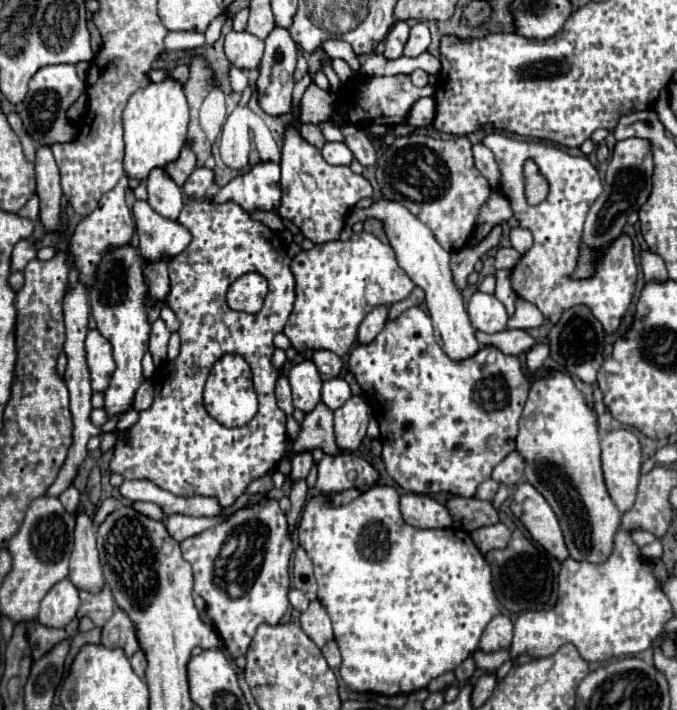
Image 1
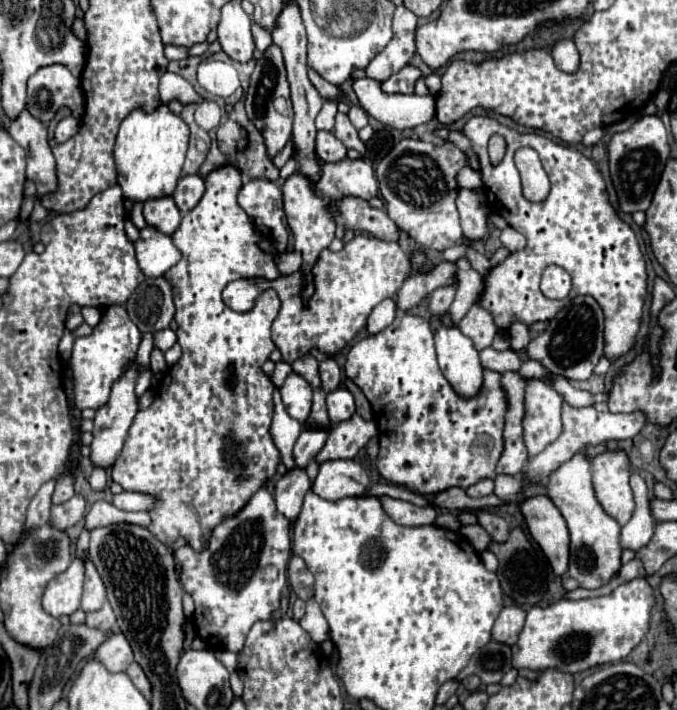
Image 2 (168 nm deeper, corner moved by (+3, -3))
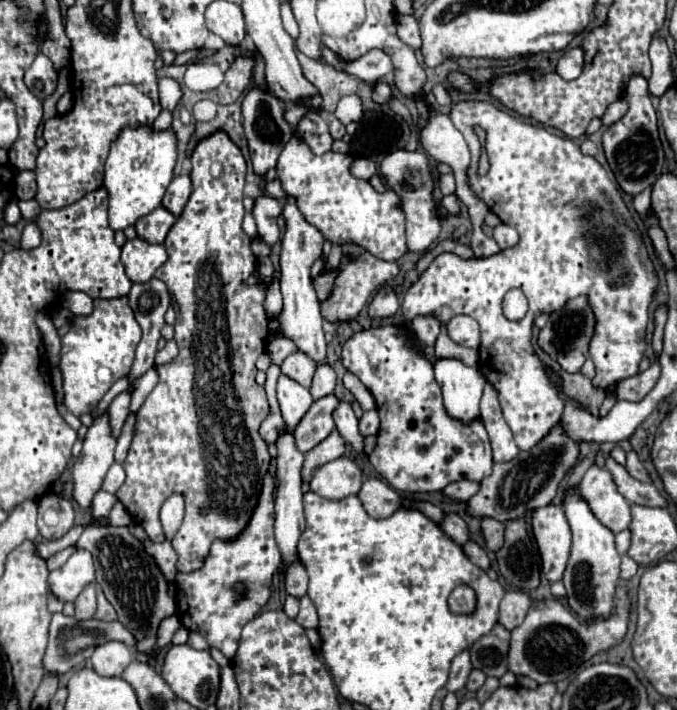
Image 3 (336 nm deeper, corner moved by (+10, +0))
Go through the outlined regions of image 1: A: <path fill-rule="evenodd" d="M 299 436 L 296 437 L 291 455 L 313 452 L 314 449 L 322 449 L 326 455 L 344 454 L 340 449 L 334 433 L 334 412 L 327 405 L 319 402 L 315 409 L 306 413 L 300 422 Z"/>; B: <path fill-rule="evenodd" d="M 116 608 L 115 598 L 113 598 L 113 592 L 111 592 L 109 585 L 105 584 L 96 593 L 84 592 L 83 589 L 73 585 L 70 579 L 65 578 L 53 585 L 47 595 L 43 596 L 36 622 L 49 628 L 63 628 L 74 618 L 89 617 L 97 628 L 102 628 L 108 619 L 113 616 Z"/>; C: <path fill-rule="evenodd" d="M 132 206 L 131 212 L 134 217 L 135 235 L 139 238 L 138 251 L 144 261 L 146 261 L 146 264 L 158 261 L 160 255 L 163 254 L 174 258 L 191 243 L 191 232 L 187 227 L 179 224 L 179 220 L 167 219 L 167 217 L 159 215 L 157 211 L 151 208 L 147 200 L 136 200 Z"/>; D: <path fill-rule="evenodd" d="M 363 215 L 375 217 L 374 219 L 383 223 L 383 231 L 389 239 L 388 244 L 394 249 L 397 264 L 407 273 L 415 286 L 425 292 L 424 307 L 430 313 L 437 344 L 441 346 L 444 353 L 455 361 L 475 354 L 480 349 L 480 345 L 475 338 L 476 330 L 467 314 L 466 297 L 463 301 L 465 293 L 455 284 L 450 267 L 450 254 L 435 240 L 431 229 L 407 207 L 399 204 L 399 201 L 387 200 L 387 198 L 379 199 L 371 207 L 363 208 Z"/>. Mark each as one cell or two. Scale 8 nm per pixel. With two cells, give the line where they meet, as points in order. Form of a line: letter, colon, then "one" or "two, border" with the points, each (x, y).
A: one
B: two, border (78, 588), (80, 602), (75, 614), (76, 617)
C: one
D: one

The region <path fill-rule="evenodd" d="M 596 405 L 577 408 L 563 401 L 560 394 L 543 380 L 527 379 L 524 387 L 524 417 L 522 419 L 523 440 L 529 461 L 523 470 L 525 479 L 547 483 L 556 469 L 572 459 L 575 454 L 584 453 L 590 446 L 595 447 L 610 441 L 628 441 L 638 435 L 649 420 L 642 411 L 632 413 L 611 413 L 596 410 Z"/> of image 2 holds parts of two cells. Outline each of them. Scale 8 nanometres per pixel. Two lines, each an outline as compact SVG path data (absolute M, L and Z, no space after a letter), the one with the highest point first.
M527 379L524 387L523 440L529 459L537 456L562 433L563 399L543 380Z
M563 401L561 409L561 419L563 422L562 433L544 451L539 452L537 456L529 459L523 470L525 479L546 484L550 475L556 472L556 469L561 464L565 464L565 462L572 459L575 454L584 453L585 449L590 448L590 446L595 447L600 444L609 443L610 441L628 441L628 439L634 438L634 436L643 431L645 426L649 424L648 418L642 411L611 413L606 409L603 409L604 412L600 412L600 410L596 410L597 408L600 407L591 405L577 408Z

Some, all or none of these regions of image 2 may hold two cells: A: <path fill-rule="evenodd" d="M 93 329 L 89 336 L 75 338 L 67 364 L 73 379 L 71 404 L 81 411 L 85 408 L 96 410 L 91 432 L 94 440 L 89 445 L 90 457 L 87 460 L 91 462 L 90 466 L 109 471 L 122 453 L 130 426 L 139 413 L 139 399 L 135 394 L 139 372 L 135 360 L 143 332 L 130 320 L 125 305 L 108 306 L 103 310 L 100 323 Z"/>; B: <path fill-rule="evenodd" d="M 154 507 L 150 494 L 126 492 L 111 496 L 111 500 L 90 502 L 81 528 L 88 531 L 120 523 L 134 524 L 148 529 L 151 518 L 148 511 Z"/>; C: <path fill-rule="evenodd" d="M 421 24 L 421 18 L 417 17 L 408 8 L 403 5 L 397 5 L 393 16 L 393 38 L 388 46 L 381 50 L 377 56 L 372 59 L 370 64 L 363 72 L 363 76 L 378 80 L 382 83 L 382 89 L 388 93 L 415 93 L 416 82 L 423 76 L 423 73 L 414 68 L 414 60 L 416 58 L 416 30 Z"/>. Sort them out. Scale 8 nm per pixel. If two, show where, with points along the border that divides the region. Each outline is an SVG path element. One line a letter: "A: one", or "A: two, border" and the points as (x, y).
A: two, border (134, 363), (112, 385), (107, 401), (96, 410)
B: two, border (111, 500), (112, 503), (121, 509), (147, 511)
C: two, border (412, 63), (404, 65), (381, 82)

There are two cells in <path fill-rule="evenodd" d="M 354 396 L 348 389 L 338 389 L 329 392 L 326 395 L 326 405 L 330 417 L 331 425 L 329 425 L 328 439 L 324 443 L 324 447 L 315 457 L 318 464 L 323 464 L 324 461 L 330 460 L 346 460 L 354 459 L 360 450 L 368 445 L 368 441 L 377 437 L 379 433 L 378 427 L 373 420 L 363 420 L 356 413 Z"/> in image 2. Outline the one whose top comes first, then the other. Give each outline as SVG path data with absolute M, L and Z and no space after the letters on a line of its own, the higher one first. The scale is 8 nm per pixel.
M341 387L327 393L326 405L331 424L337 424L337 422L344 422L344 420L352 418L352 415L356 413L354 400L353 394L348 389L342 389Z
M357 413L344 422L329 425L328 429L328 439L315 457L318 464L330 460L354 459L368 445L368 441L379 433L375 421L363 420Z

